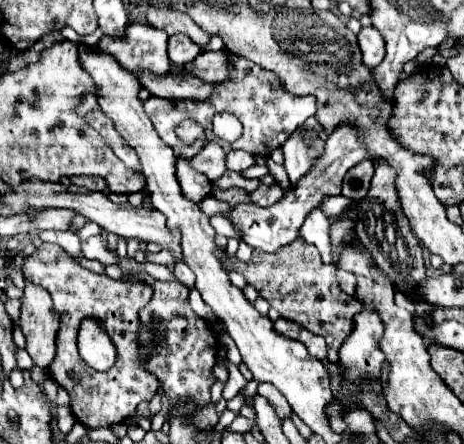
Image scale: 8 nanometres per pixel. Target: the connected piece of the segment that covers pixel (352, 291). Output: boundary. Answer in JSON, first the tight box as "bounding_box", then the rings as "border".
{"bounding_box":[338,270,356,296],"border":[[[340,270],[340,272],[338,272],[338,281],[342,291],[350,296],[356,295],[356,278],[352,273]]]}

